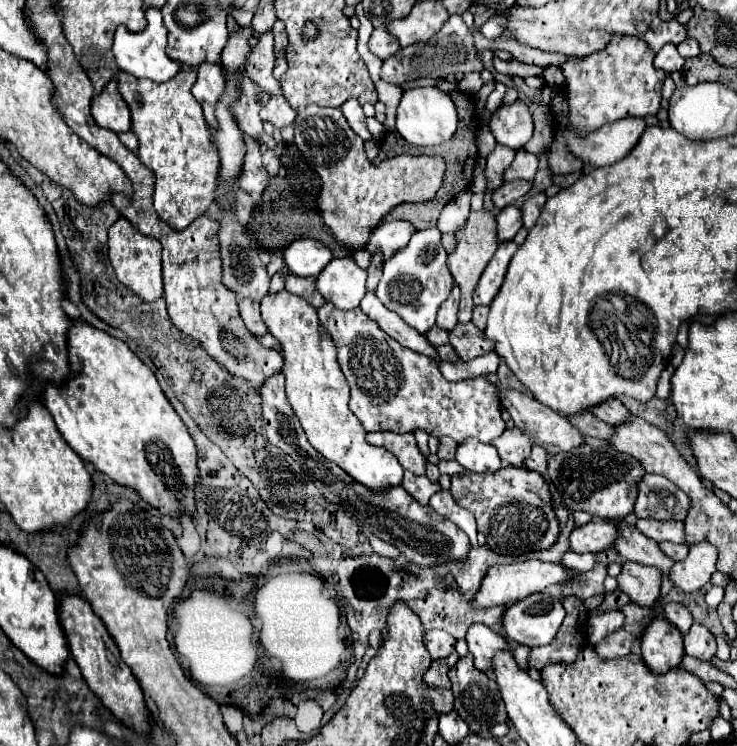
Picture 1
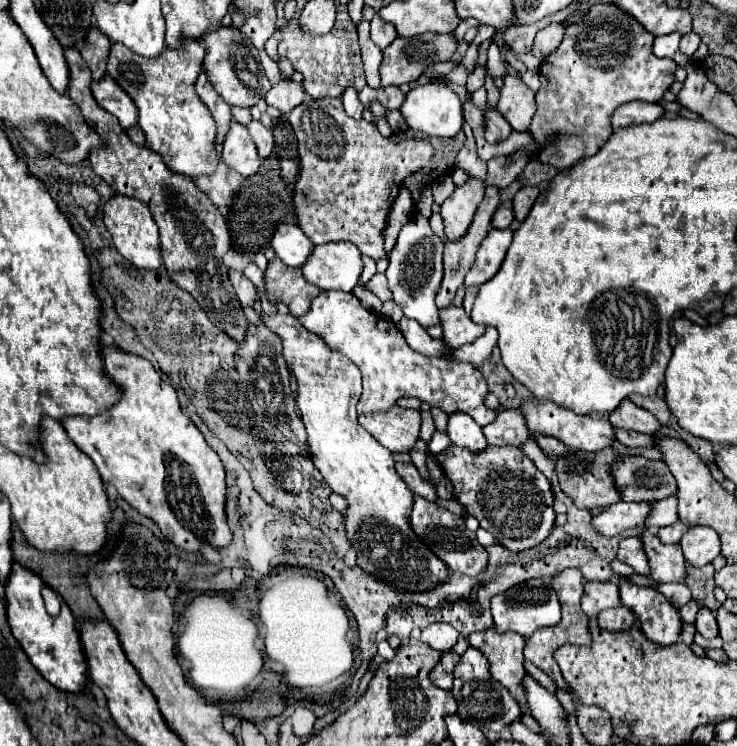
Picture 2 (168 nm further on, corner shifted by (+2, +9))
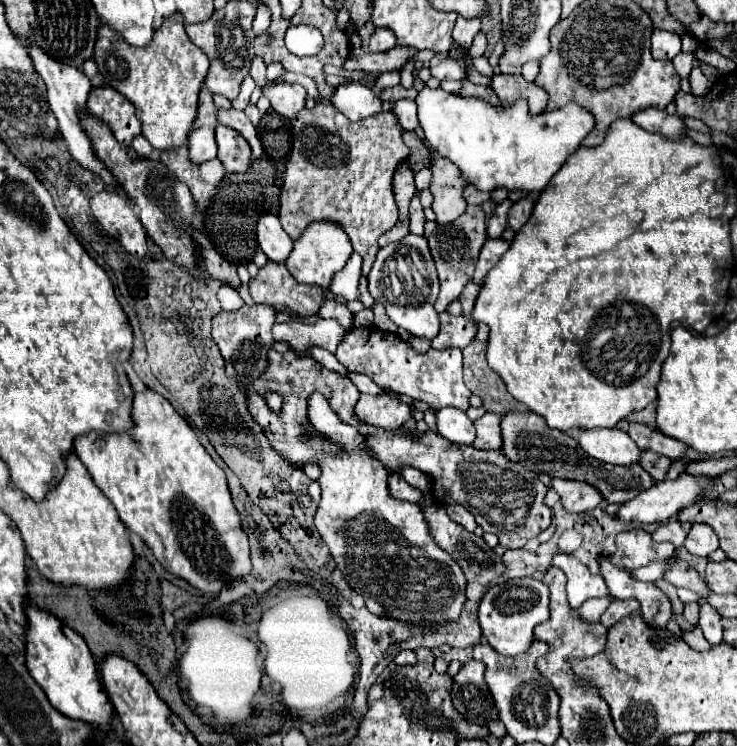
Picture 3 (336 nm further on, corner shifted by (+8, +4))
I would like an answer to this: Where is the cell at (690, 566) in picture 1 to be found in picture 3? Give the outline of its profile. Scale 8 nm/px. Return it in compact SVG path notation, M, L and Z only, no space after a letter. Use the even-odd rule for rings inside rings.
M697 523L687 533L687 539L685 539L683 547L695 557L707 557L709 553L713 553L719 547L719 541L717 541L715 531L709 525Z

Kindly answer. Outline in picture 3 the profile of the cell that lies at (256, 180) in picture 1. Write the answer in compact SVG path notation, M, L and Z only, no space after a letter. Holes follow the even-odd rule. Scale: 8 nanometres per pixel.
M217 125L217 145L217 159L223 163L227 173L245 173L251 167L251 147L235 129Z

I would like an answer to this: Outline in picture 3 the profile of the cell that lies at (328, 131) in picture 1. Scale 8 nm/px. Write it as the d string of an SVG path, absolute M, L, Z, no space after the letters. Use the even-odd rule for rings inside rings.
M319 101L313 109L299 111L293 119L293 147L287 161L285 183L281 191L279 219L287 235L295 241L313 221L333 221L345 229L351 239L353 251L363 257L363 275L367 275L375 263L379 245L377 239L397 223L397 205L393 201L393 175L397 167L409 159L411 151L401 139L395 115L381 111L357 123L345 119L329 101Z

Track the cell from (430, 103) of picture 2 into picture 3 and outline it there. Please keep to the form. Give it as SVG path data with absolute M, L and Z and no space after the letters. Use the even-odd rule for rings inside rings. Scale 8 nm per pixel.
M429 87L419 91L415 103L429 147L441 157L451 159L461 169L461 175L481 191L497 187L507 187L509 191L543 191L595 125L593 115L579 109L579 105L565 105L557 111L531 117L525 101L517 101L505 109Z

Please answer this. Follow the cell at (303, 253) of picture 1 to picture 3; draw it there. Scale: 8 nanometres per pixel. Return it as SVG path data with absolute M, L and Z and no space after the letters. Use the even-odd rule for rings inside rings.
M271 213L261 215L257 223L257 241L261 241L263 253L275 263L285 263L293 251L291 237L283 231L279 219Z

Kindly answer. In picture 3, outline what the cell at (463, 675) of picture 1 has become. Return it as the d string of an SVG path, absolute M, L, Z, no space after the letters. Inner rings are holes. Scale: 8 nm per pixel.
M473 659L463 663L461 671L453 679L451 697L455 709L465 717L465 721L485 727L491 721L499 721L499 711L487 689L483 673L485 665L481 661Z

